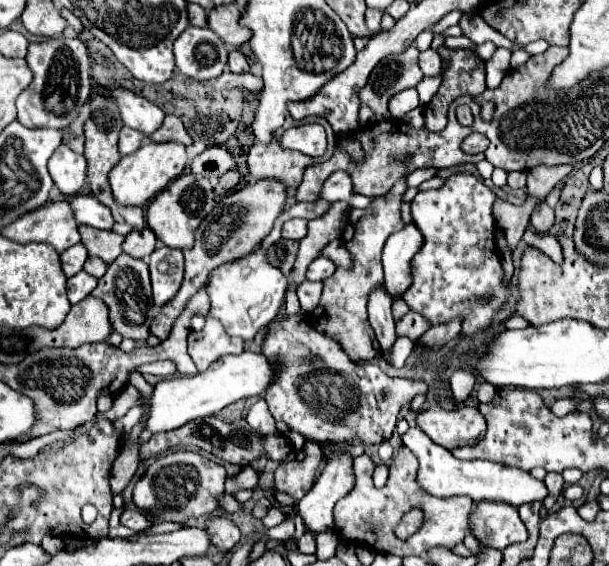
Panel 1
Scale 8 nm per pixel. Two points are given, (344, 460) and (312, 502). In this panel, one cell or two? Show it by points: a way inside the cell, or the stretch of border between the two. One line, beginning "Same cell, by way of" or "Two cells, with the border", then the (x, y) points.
Same cell, by way of (332, 492)

